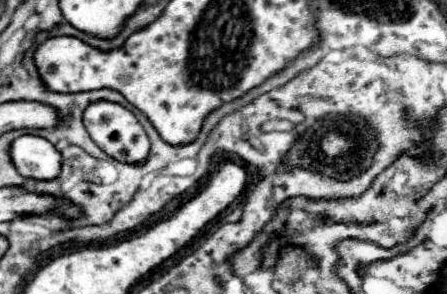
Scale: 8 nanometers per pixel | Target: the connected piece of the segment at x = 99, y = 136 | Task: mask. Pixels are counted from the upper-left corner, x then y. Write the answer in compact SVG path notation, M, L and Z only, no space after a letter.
M105 100L89 104L87 110L83 112L83 124L85 124L87 132L91 134L91 138L95 140L95 144L113 160L119 160L125 164L141 164L141 162L145 162L145 158L149 158L149 138L147 138L143 126L121 104L105 102Z

